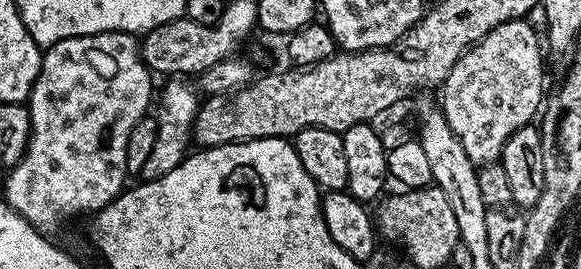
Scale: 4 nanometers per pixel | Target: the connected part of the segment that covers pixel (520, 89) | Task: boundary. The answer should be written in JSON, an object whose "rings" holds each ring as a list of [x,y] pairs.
{"rings":[[[524,18],[507,20],[490,30],[490,34],[486,34],[477,44],[465,50],[462,58],[458,58],[454,70],[450,70],[450,74],[444,79],[444,97],[439,97],[438,103],[444,109],[444,117],[450,130],[454,130],[454,134],[462,142],[462,150],[466,150],[472,163],[477,166],[495,165],[503,153],[507,139],[520,127],[531,125],[537,119],[546,99],[544,56],[540,53],[542,36],[526,21]]]}

